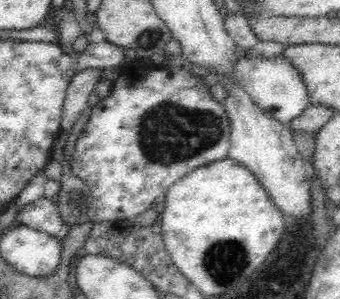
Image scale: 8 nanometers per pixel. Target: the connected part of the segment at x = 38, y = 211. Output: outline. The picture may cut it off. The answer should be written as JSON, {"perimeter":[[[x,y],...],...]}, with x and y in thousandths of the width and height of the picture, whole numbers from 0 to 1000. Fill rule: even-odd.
{"perimeter":[[[118,662],[53,696],[47,739],[94,766],[124,766],[144,776],[162,796],[194,786],[209,766],[203,746],[182,742],[168,682],[135,662]]]}

